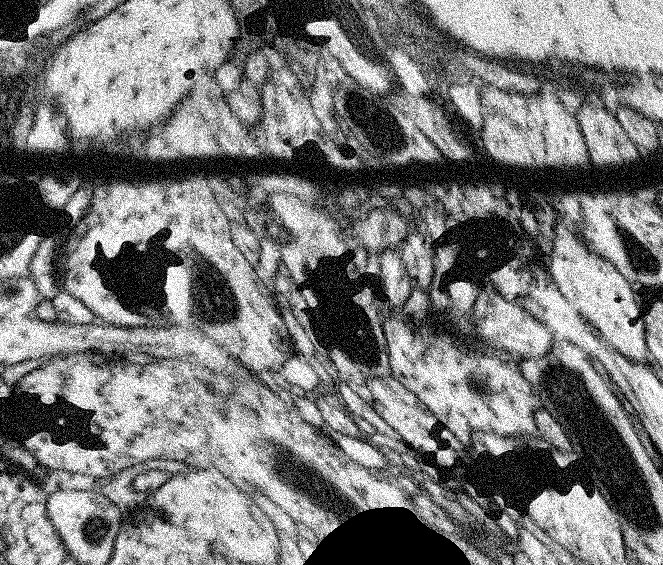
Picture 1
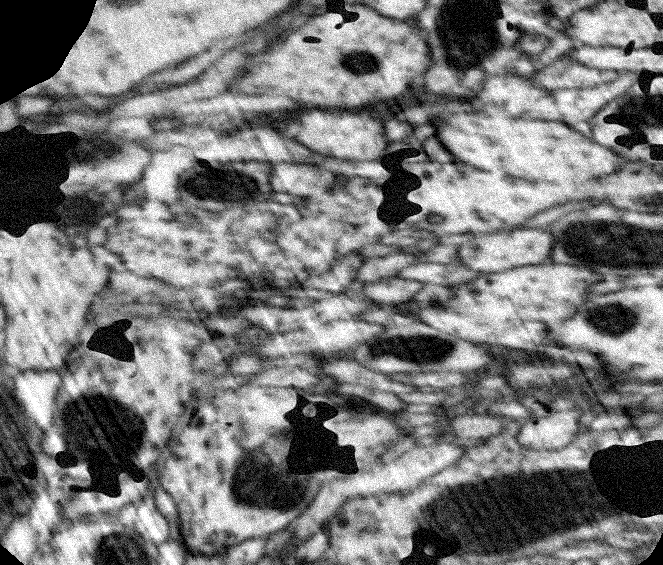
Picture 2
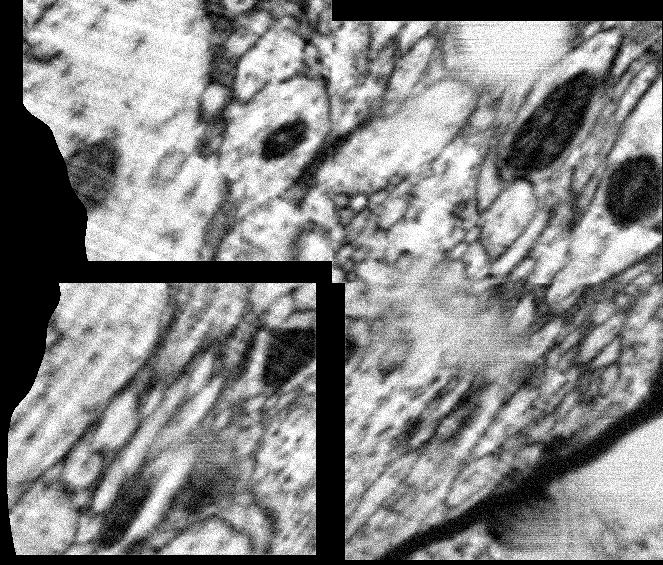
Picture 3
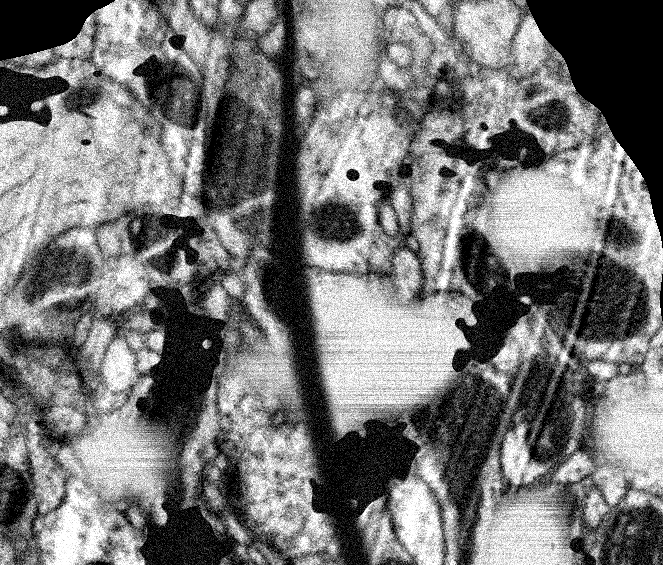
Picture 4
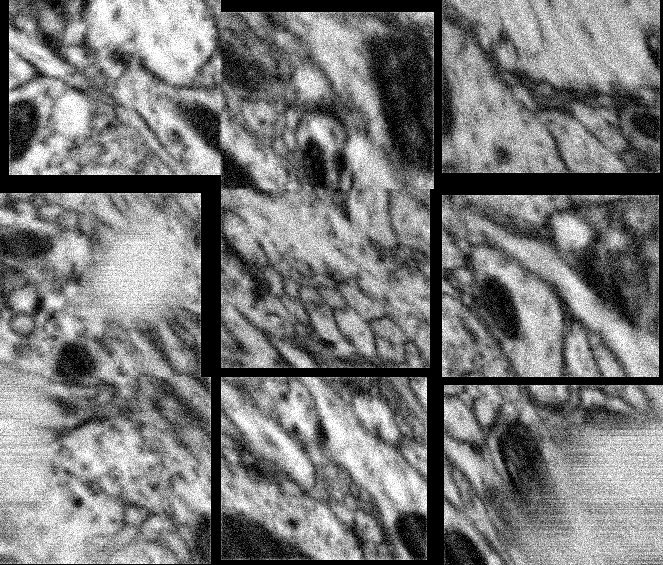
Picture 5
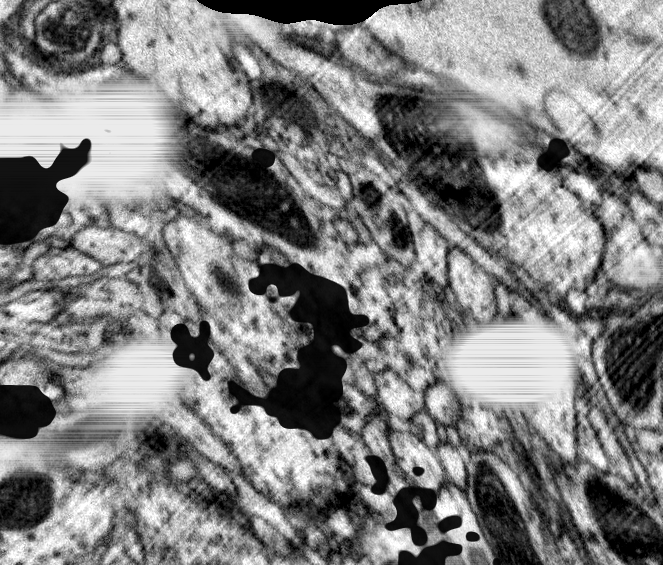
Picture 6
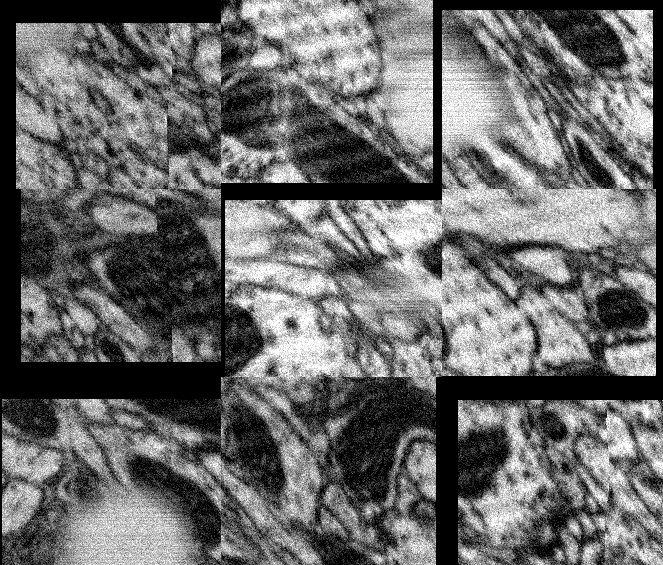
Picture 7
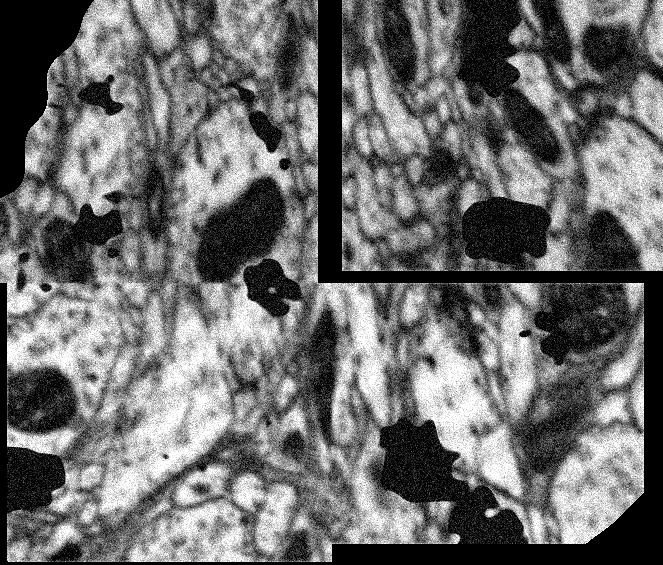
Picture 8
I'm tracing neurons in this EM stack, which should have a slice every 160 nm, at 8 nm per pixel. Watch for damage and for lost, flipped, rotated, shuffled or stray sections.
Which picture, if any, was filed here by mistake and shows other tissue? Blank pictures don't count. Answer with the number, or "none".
4

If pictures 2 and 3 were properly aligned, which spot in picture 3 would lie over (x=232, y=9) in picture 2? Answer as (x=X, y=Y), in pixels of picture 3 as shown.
(x=195, y=231)

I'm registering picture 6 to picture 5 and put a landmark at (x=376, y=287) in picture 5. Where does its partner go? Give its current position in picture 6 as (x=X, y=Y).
(x=414, y=347)

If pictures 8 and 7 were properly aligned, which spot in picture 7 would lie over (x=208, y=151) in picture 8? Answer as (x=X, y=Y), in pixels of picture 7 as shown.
(x=507, y=541)

